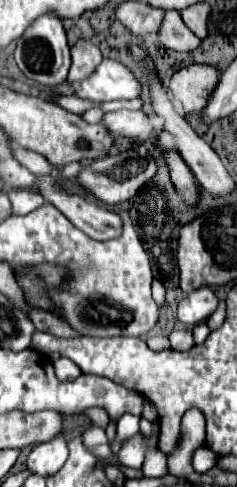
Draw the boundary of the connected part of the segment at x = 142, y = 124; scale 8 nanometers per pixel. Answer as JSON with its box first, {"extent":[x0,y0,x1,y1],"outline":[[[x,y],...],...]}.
{"extent":[104,110,154,138],"outline":[[[116,110],[104,116],[104,124],[112,136],[148,138],[154,132],[154,122],[142,110]]]}

